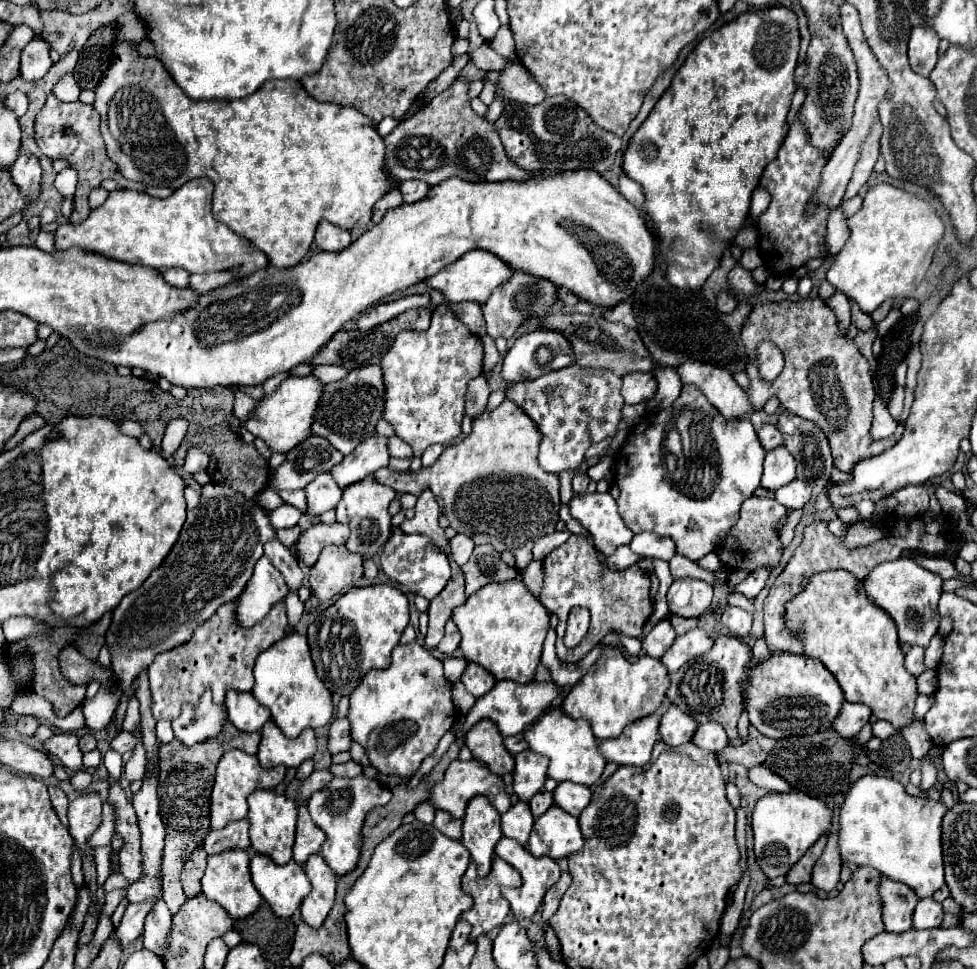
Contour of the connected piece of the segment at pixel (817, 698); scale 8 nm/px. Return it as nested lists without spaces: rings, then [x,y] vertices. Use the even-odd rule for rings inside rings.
[[[771,652],[765,660],[753,658],[747,668],[747,682],[741,684],[741,698],[749,722],[761,734],[775,740],[829,728],[845,702],[835,676],[819,660],[791,652]]]

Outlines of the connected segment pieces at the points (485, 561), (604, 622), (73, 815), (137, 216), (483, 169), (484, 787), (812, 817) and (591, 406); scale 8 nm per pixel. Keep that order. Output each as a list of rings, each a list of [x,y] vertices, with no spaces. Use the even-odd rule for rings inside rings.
[[[481,544],[473,550],[467,564],[461,566],[465,572],[465,592],[471,596],[489,582],[507,582],[517,578],[517,570],[501,560],[501,554],[491,544]]]
[[[571,534],[565,544],[555,548],[545,560],[545,584],[541,590],[541,602],[543,606],[557,614],[559,626],[557,626],[557,656],[559,660],[567,664],[575,664],[581,658],[585,658],[591,648],[597,646],[597,642],[611,632],[633,636],[637,638],[651,614],[651,602],[649,602],[649,576],[639,570],[637,566],[631,566],[627,570],[609,570],[607,566],[601,566],[597,560],[597,550],[591,542],[587,542],[579,534]],[[583,606],[591,612],[591,628],[587,636],[581,640],[575,648],[565,648],[563,634],[565,634],[565,622],[571,612],[571,608]]]
[[[87,794],[69,804],[69,832],[79,846],[81,856],[93,854],[93,848],[87,846],[87,838],[101,824],[101,800],[97,794]]]
[[[207,178],[189,180],[167,198],[153,198],[135,190],[113,190],[103,206],[91,210],[85,222],[61,224],[55,232],[55,248],[67,250],[81,246],[129,264],[151,268],[177,266],[191,274],[233,270],[243,278],[269,266],[267,254],[259,252],[255,244],[243,236],[239,238],[231,228],[225,228],[225,224],[215,220],[211,196],[213,184]]]
[[[461,78],[385,136],[385,146],[387,170],[395,176],[395,180],[403,182],[417,178],[435,186],[451,176],[459,176],[469,182],[527,180],[535,176],[517,168],[517,164],[507,158],[495,126],[471,110],[467,82]]]
[[[455,760],[455,762],[451,762],[451,766],[447,768],[443,782],[433,788],[429,802],[435,804],[437,810],[445,810],[445,812],[451,812],[451,816],[455,816],[455,818],[463,818],[469,800],[471,800],[473,796],[483,794],[483,796],[487,796],[487,798],[491,800],[493,806],[497,806],[499,812],[507,812],[507,808],[511,806],[509,794],[507,794],[507,796],[505,796],[505,794],[493,796],[493,794],[491,794],[491,786],[493,786],[493,784],[501,784],[501,780],[499,780],[499,776],[495,776],[495,774],[487,768],[487,764],[483,764],[483,762],[479,762],[479,760],[469,760],[469,762]]]
[[[803,792],[767,794],[753,810],[753,834],[755,834],[755,856],[761,870],[769,878],[785,876],[791,866],[817,842],[819,836],[831,832],[833,810],[819,798],[811,798]]]
[[[567,366],[539,376],[537,380],[519,382],[507,388],[507,398],[515,400],[531,420],[539,426],[543,440],[539,446],[539,464],[553,474],[575,470],[585,460],[585,450],[591,444],[617,432],[621,420],[623,396],[621,378],[607,370]]]

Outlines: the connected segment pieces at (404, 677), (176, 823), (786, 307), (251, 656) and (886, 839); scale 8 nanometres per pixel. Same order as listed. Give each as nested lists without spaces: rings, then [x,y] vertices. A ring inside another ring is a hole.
[[[417,642],[397,646],[387,670],[371,670],[351,694],[349,722],[353,740],[359,742],[381,774],[411,778],[421,762],[431,756],[445,732],[459,718],[453,698],[453,684],[443,674],[443,662]]]
[[[227,724],[223,734],[219,734],[213,740],[207,740],[203,744],[195,744],[193,748],[179,746],[177,740],[169,744],[159,746],[159,812],[167,830],[165,838],[165,856],[163,856],[163,872],[167,874],[163,878],[163,900],[169,906],[169,912],[175,914],[185,904],[187,896],[183,894],[183,888],[179,884],[179,876],[183,870],[183,850],[193,838],[203,838],[205,832],[209,832],[209,798],[211,788],[215,780],[215,766],[225,750],[239,748],[247,754],[257,754],[261,742],[261,732],[247,734],[239,732],[233,724]]]
[[[801,298],[797,302],[783,300],[783,302],[759,302],[759,304],[755,304],[755,308],[751,310],[751,314],[747,316],[747,320],[741,328],[741,340],[743,340],[745,352],[747,352],[747,368],[745,370],[749,376],[749,386],[745,392],[747,392],[747,396],[751,396],[751,408],[761,410],[769,396],[777,396],[779,402],[789,412],[819,424],[819,428],[823,428],[823,432],[829,438],[835,468],[844,473],[850,473],[859,461],[877,456],[879,452],[885,452],[887,448],[891,448],[897,442],[893,436],[883,438],[883,440],[871,438],[869,430],[871,430],[871,422],[873,422],[875,386],[873,386],[869,362],[859,354],[853,340],[847,340],[845,336],[839,334],[835,314],[821,298]],[[763,340],[775,342],[785,354],[785,368],[773,384],[765,382],[757,372],[755,348]]]
[[[235,602],[223,604],[213,618],[201,624],[193,638],[169,652],[155,656],[149,666],[149,682],[151,682],[151,710],[155,720],[173,720],[179,714],[181,704],[195,704],[205,690],[213,692],[213,700],[221,704],[225,700],[227,690],[251,690],[253,688],[253,664],[255,658],[281,640],[287,626],[287,610],[285,604],[277,604],[265,620],[261,620],[255,628],[243,630],[235,620]]]
[[[883,776],[859,778],[845,796],[839,814],[839,848],[843,862],[873,866],[883,876],[911,886],[919,898],[933,896],[943,884],[941,822],[947,812],[943,800],[911,796],[903,784]]]

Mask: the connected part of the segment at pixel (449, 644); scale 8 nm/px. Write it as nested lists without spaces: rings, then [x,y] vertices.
[[[449,620],[447,626],[445,626],[445,636],[443,636],[443,640],[437,644],[437,650],[439,650],[441,654],[445,654],[445,656],[451,656],[451,654],[455,652],[455,648],[459,646],[459,640],[461,640],[459,630],[457,630],[457,626],[453,624],[453,620]]]

